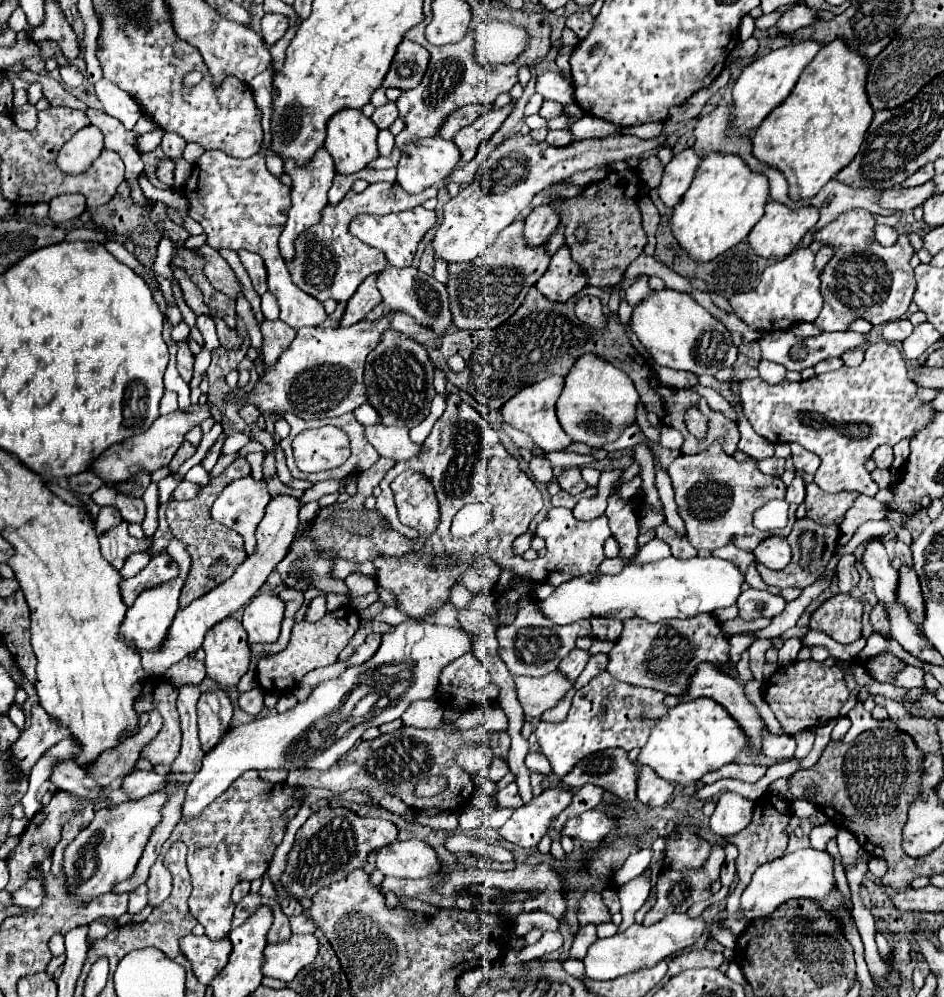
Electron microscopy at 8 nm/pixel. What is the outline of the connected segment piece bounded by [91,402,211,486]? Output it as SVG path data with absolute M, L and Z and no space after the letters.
M205 402L205 404L191 404L187 412L177 408L177 410L169 412L167 416L159 416L147 432L139 434L137 438L129 438L123 444L113 446L111 450L107 450L107 454L101 454L101 458L93 464L91 470L97 472L109 486L113 486L117 482L129 480L139 470L155 472L155 470L159 470L159 468L163 468L163 466L167 466L171 462L171 458L177 452L177 448L185 442L185 434L189 430L193 430L195 426L201 426L209 416L211 416L211 404L209 402Z

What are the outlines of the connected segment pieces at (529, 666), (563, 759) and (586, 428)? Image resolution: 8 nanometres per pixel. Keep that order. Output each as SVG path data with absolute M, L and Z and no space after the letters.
M525 594L523 602L519 602L519 614L515 614L515 622L511 622L511 626L499 626L497 630L499 656L513 676L545 676L557 670L559 662L575 648L577 636L589 636L589 632L589 620L555 626L555 622L539 614L539 604L535 602L535 598Z
M605 670L575 692L571 710L563 722L541 722L535 734L541 752L551 762L553 772L563 778L563 774L567 774L567 770L571 770L571 766L575 766L575 762L583 760L587 754L615 746L627 752L633 748L643 748L651 734L651 726L655 726L655 722L659 722L667 710L669 706L665 704L665 694L619 682Z
M583 354L565 376L565 388L557 402L557 418L571 440L601 448L635 422L637 402L639 392L623 370L603 362L603 358L595 358L595 354Z

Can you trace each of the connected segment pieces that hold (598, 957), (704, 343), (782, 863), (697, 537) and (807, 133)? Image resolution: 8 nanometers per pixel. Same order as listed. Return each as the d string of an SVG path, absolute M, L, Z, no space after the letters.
M669 914L653 926L633 924L625 932L619 932L611 938L597 940L589 946L587 956L583 958L585 974L591 980L613 980L621 974L655 966L659 960L667 958L669 954L679 954L683 948L691 946L701 936L703 928L705 928L705 918L703 916L689 918L687 914Z
M671 288L651 290L649 296L633 306L629 328L651 352L651 358L661 366L687 370L697 376L715 376L717 370L731 366L737 360L737 348L733 346L727 328L701 304L697 304L697 300L687 292Z
M799 850L777 860L771 860L757 868L753 874L751 884L745 888L741 896L741 910L745 912L747 920L757 920L761 916L771 916L783 902L791 898L825 898L835 890L835 876L833 876L833 856L827 850Z
M713 442L707 450L693 456L681 454L669 466L669 476L675 488L679 516L685 520L689 532L687 538L691 540L691 546L695 546L695 550L715 550L719 546L725 546L733 538L737 548L751 552L769 534L787 536L795 520L797 506L793 504L789 508L789 524L785 528L763 532L753 526L753 512L775 498L785 498L785 484L777 476L763 474L749 460L737 462L733 456L727 456L721 448L721 442Z
M829 42L803 70L787 102L759 124L753 136L753 154L785 174L793 200L815 196L859 152L873 120L865 90L869 62L863 54L847 50L845 42Z

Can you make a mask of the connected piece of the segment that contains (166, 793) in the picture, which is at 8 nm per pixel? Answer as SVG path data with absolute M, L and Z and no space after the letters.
M169 772L165 776L165 788L149 794L149 798L129 800L119 806L97 810L93 822L83 832L79 832L79 836L65 848L63 866L67 872L67 882L71 892L75 892L81 902L111 892L115 884L127 880L133 874L147 840L159 824L161 810L169 802L171 790L177 786L175 776L175 772Z

